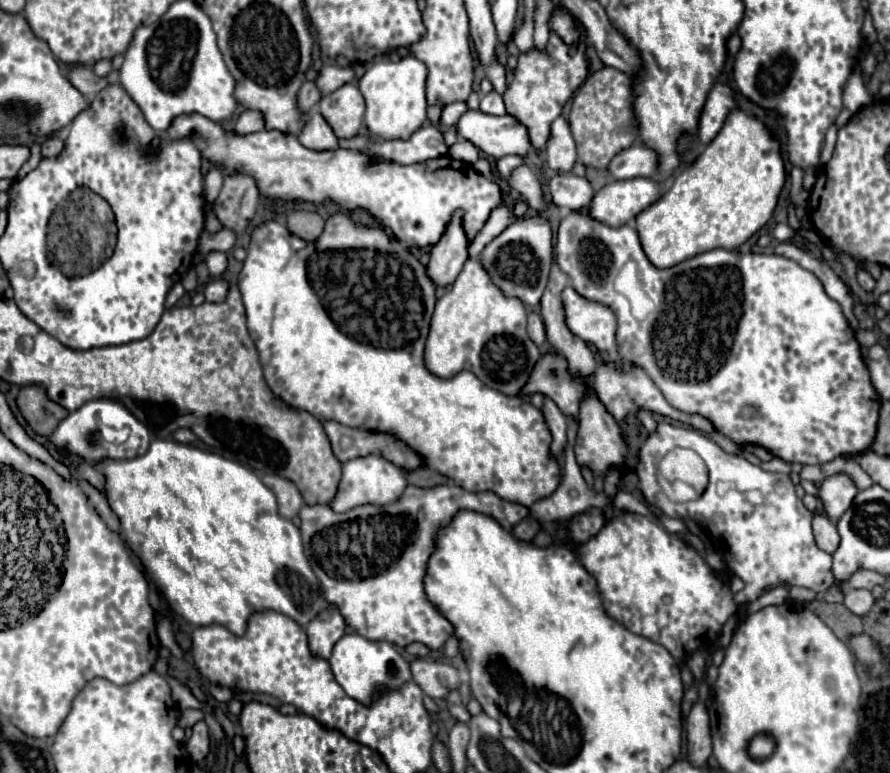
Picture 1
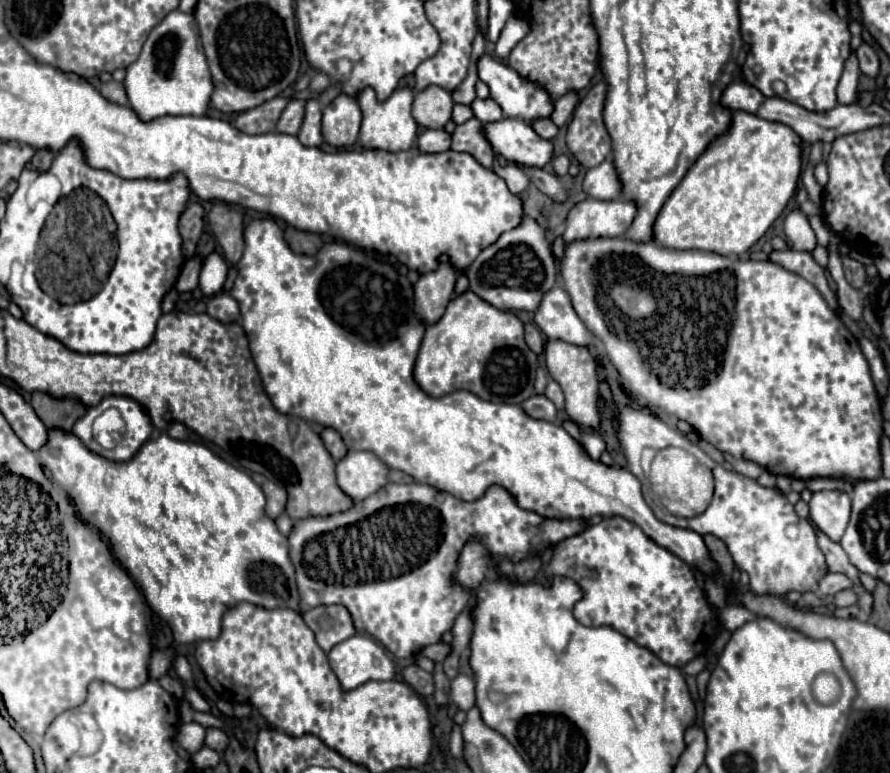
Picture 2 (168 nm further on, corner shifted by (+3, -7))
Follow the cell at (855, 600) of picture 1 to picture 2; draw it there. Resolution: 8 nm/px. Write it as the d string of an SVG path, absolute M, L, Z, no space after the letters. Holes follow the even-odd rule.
M843 589L841 593L835 595L837 607L849 607L849 605L855 605L855 603L857 603L857 595L851 589Z

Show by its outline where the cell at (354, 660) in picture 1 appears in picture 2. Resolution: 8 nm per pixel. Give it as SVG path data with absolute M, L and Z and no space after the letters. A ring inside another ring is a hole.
M353 635L337 643L327 653L327 659L345 691L371 679L387 681L395 677L393 663L385 649L369 635Z

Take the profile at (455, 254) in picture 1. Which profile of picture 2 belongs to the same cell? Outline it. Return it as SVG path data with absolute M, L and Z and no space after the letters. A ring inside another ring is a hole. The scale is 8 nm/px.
M441 257L437 271L419 277L419 281L413 285L413 293L415 293L417 317L421 317L421 323L433 325L433 321L439 321L443 317L445 307L453 295L455 281L457 271L449 265L445 257Z

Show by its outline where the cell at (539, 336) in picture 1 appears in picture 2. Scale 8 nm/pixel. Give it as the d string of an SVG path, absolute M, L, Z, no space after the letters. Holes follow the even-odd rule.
M533 323L525 325L525 343L527 343L529 349L533 349L533 353L537 353L537 355L541 355L543 349L545 349L545 339L543 339L541 331L539 331Z

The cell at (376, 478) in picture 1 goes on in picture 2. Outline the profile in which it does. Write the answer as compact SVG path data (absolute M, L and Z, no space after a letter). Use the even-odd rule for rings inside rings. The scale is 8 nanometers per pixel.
M353 451L337 461L337 485L355 501L373 495L387 483L387 465L369 451Z

